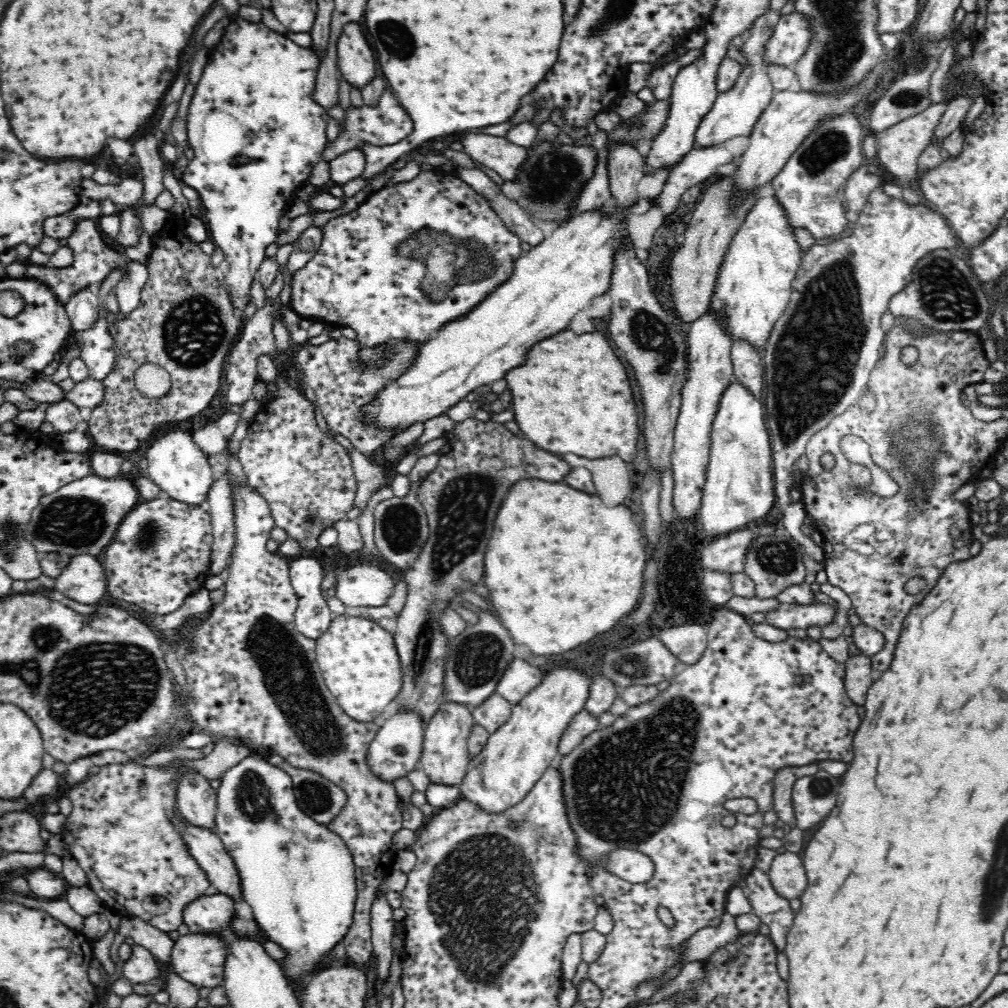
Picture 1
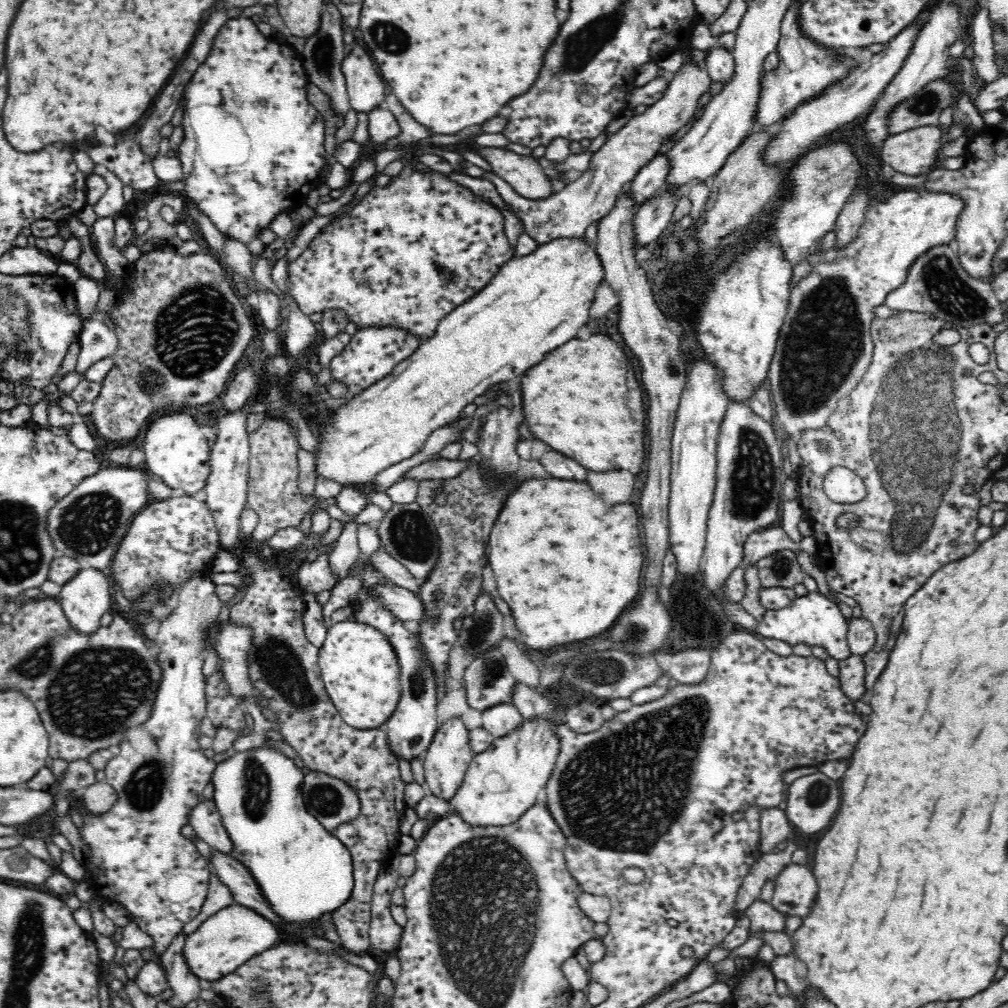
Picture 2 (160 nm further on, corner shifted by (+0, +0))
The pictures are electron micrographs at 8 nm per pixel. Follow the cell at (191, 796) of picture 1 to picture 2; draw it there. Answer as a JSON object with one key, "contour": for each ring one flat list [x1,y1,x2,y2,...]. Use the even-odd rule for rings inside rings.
{"contour":[[204,800,200,806,196,806,191,811,190,825,196,831,199,839,212,849,231,855,234,843,222,823,220,813,213,800]]}

